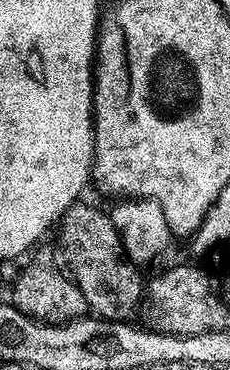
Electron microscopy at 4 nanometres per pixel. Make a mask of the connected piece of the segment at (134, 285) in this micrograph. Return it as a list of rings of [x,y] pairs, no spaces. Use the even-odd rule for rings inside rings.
[[[75,203],[73,207],[66,210],[66,214],[61,219],[60,228],[57,230],[57,233],[59,232],[58,241],[62,244],[61,260],[70,276],[73,277],[74,284],[80,287],[87,306],[97,316],[107,321],[125,321],[131,316],[129,313],[137,307],[138,296],[140,298],[143,296],[144,278],[142,279],[138,274],[141,273],[139,266],[131,262],[123,252],[121,235],[113,225],[113,219],[111,219],[109,212],[103,211],[101,213],[100,210],[93,209],[90,205],[82,204]]]

